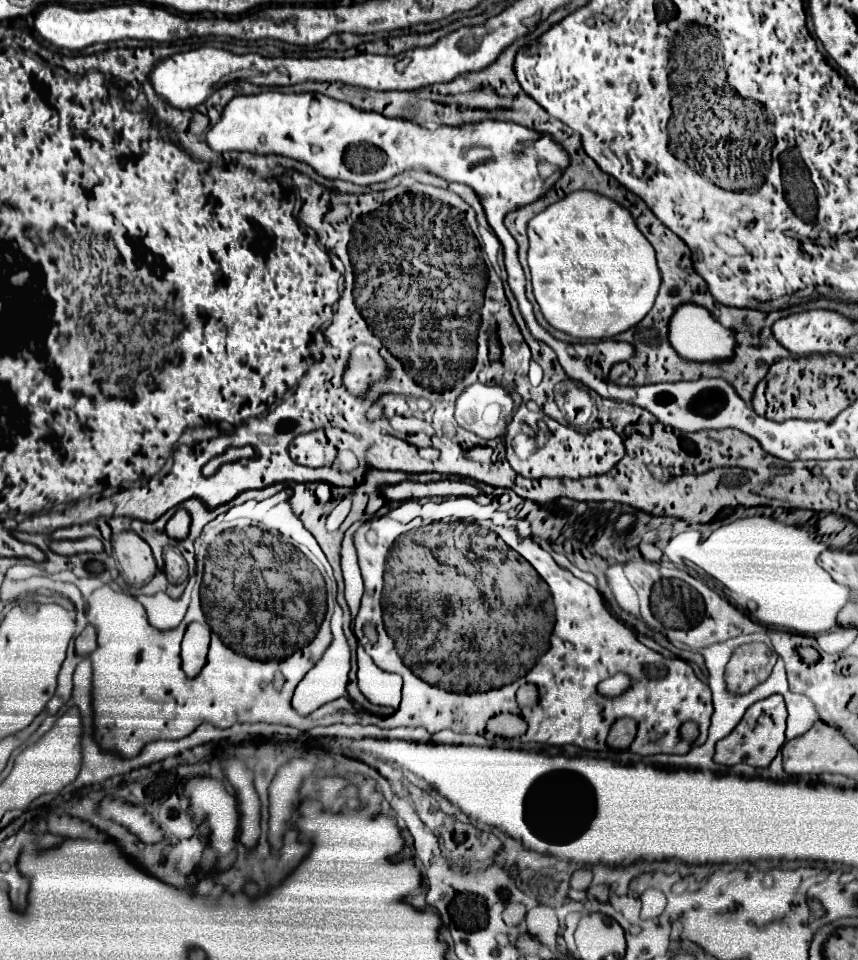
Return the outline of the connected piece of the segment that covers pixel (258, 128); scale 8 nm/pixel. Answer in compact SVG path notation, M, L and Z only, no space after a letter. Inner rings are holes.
M262 92L258 96L232 98L224 108L222 118L208 132L208 146L216 152L246 150L252 154L282 154L310 164L324 178L342 178L362 186L386 182L406 170L428 170L450 182L468 184L482 198L486 218L502 244L508 284L514 292L514 298L518 300L520 312L532 336L556 352L558 362L572 380L586 384L602 398L628 402L628 386L612 384L608 372L604 372L604 342L578 344L576 354L576 348L572 350L570 344L556 340L538 324L532 304L526 298L526 280L518 262L518 244L504 226L508 212L546 196L546 192L554 188L558 178L570 166L568 152L550 134L500 120L482 120L462 126L438 126L436 130L428 130L406 118L388 118L378 112L358 110L348 102L328 96L316 98L308 92ZM542 164L550 164L550 176L542 176Z

